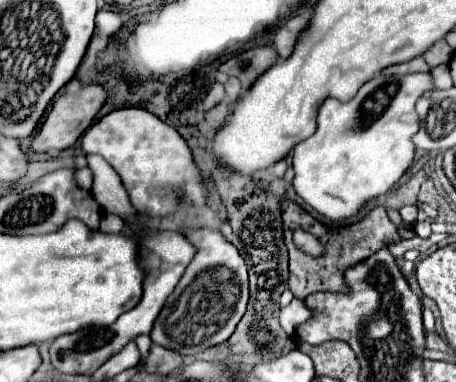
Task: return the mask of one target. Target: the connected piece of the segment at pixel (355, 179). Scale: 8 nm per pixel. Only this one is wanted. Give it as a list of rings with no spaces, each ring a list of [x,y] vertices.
[[[414,73],[414,75],[394,75],[394,77],[374,77],[366,81],[356,97],[348,103],[340,103],[338,99],[328,99],[318,109],[318,129],[312,137],[304,139],[296,145],[292,167],[294,167],[294,191],[308,203],[314,211],[326,217],[330,223],[340,223],[358,215],[358,211],[378,195],[388,193],[396,181],[406,173],[406,169],[414,163],[416,145],[412,137],[418,131],[418,113],[414,109],[416,101],[424,91],[432,89],[430,73]]]

